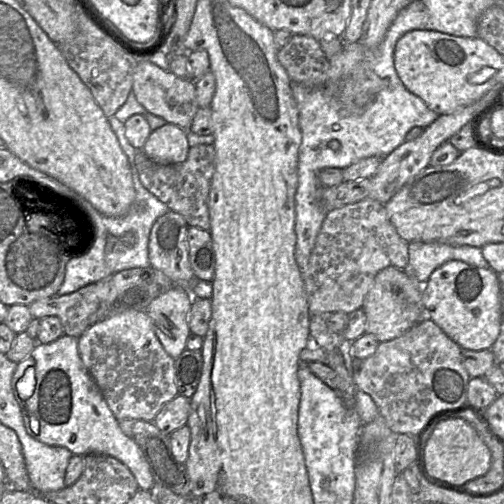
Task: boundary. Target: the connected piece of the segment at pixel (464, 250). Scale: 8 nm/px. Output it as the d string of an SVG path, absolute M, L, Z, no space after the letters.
M411 242L408 247L409 262L405 272L408 272L421 285L425 284L432 272L449 261L462 261L466 264L489 268L479 247L450 246L442 243Z

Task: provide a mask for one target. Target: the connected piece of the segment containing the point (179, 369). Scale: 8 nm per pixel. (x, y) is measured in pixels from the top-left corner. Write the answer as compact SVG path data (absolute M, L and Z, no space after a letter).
M185 349L175 359L174 365L178 395L191 399L197 390L202 374L203 357L201 351Z

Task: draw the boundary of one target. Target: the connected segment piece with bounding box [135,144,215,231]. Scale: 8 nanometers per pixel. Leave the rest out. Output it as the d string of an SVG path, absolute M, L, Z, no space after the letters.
M196 145L189 148L186 160L181 163L160 165L150 160L140 150L135 155L135 165L142 185L168 208L184 217L189 226L210 230L209 192L215 171L213 145Z

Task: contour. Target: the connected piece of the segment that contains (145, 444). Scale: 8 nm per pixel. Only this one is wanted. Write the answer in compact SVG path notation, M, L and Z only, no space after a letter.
M123 419L118 421L123 433L135 441L141 448L155 484L161 485L177 495L191 497L191 481L188 472L185 464L178 462L173 455L170 435L160 431L153 421L149 422L140 419Z

